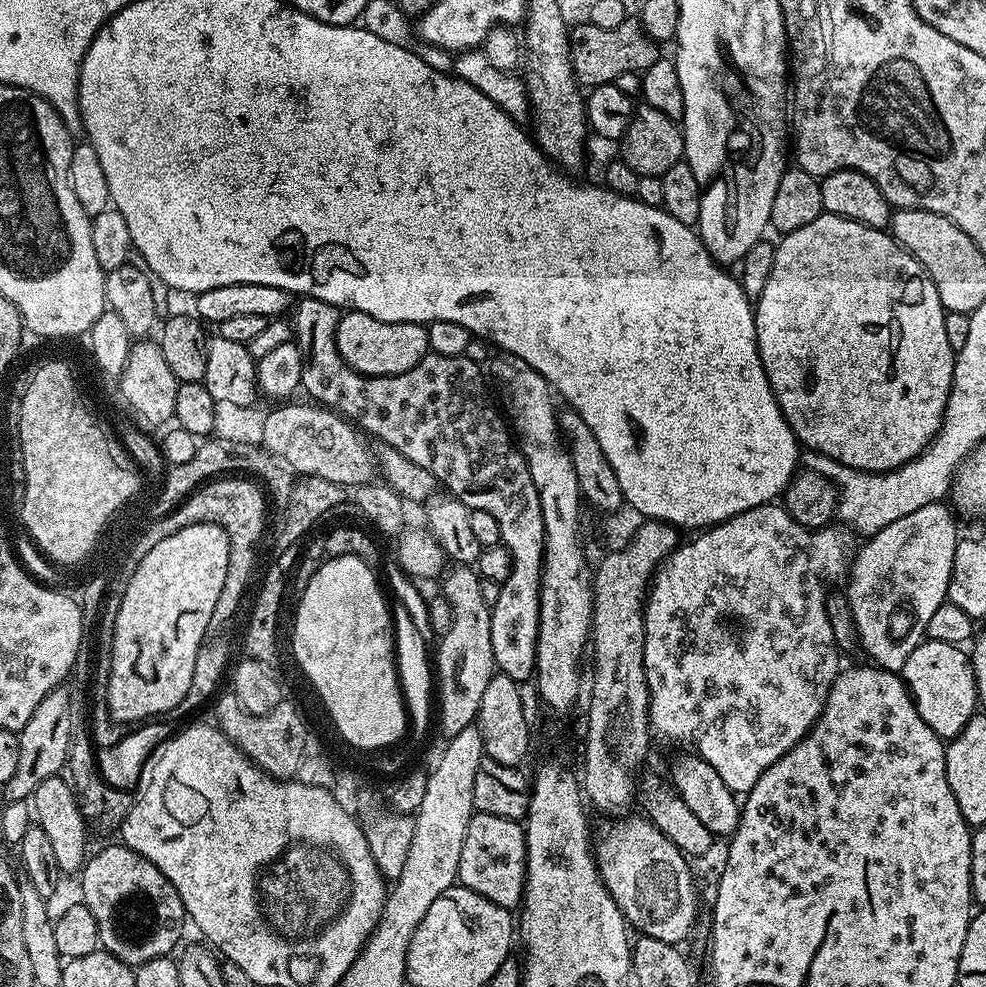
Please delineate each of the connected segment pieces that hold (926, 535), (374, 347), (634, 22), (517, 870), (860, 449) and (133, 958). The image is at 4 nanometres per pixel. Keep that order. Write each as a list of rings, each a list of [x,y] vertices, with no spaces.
[[[947,503],[922,506],[920,510],[915,510],[914,513],[891,522],[885,529],[869,535],[864,540],[860,553],[851,557],[850,571],[846,576],[848,605],[860,639],[859,647],[862,652],[864,648],[873,665],[882,667],[887,672],[903,673],[906,658],[910,658],[912,651],[925,639],[926,626],[930,623],[934,610],[946,603],[958,543],[955,519],[957,517]]]
[[[351,310],[345,311],[336,321],[336,346],[355,372],[363,376],[397,376],[409,372],[424,356],[429,355],[428,329],[410,322],[382,322]]]
[[[636,18],[624,20],[622,26],[614,26],[614,30],[602,30],[602,26],[581,22],[571,29],[568,45],[572,69],[577,81],[584,86],[611,84],[627,72],[643,73],[662,56],[661,45],[644,34],[644,27]]]
[[[473,811],[462,842],[462,858],[458,858],[458,880],[482,898],[509,910],[524,899],[524,826],[519,820],[498,818],[498,814]]]
[[[821,214],[814,218],[814,222],[810,222],[810,226],[802,226],[802,230],[787,233],[781,240],[784,241],[776,244],[774,270],[770,270],[766,290],[762,290],[762,294],[755,301],[754,311],[756,349],[760,352],[766,378],[790,430],[805,449],[821,452],[858,471],[877,473],[900,468],[919,455],[938,434],[954,378],[956,353],[953,352],[950,341],[946,339],[946,313],[938,298],[938,290],[934,290],[934,282],[930,282],[922,265],[900,247],[887,231],[871,228],[841,216]]]
[[[122,842],[115,843],[106,845],[101,852],[96,852],[93,856],[91,853],[85,859],[83,869],[78,876],[80,892],[84,895],[81,896],[82,903],[88,907],[90,914],[94,914],[94,922],[98,922],[100,948],[114,954],[114,958],[122,962],[139,966],[150,962],[150,958],[166,956],[177,951],[181,943],[180,935],[184,932],[184,924],[186,925],[186,913],[178,890],[174,890],[166,874],[162,874],[162,870],[158,870],[154,862],[130,850]]]

